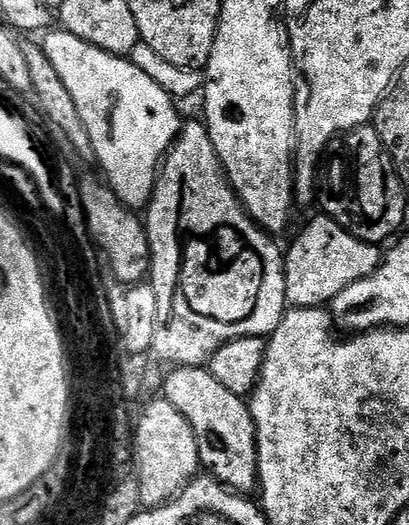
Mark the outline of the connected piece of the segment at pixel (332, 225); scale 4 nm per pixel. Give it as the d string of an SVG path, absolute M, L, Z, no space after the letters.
M331 215L316 216L296 236L296 241L283 253L286 294L292 308L318 308L331 305L332 299L346 286L354 286L362 278L374 274L382 252L350 234Z

